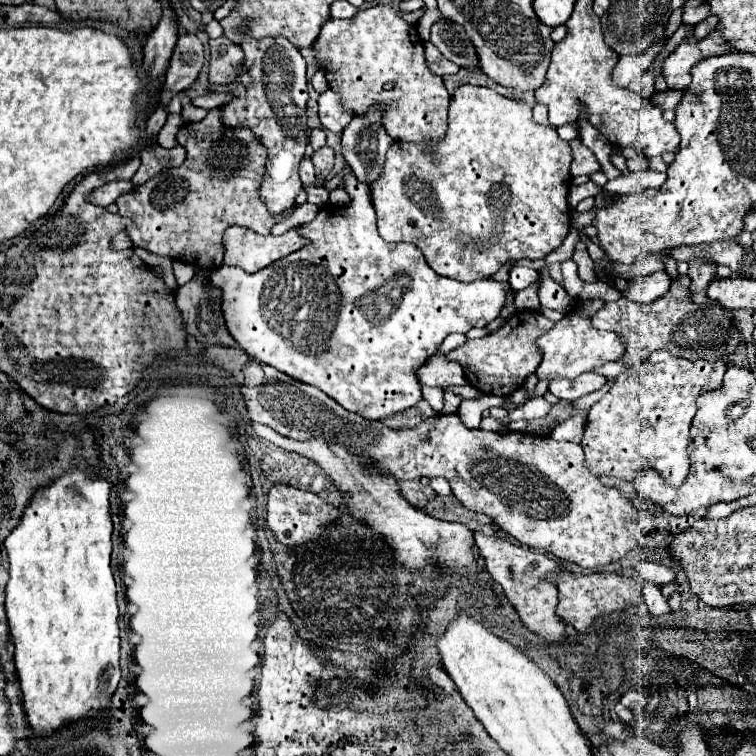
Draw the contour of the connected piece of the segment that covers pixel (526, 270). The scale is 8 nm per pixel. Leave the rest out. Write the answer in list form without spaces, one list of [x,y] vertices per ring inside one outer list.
[[[513,267],[509,271],[509,283],[511,283],[511,289],[513,291],[521,291],[521,289],[527,289],[529,285],[537,283],[537,271],[531,269],[531,267]]]

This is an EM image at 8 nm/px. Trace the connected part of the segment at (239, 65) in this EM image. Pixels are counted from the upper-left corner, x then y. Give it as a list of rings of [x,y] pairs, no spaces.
[[[227,37],[211,39],[211,67],[209,67],[209,81],[211,83],[229,83],[243,71],[245,55],[241,47]]]

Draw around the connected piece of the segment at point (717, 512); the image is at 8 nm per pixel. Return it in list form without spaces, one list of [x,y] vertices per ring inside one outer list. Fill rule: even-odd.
[[[739,499],[731,501],[731,503],[717,503],[717,505],[713,505],[713,507],[707,511],[707,517],[711,517],[711,519],[727,517],[729,513],[733,513],[733,511],[737,509],[737,503],[739,503]]]

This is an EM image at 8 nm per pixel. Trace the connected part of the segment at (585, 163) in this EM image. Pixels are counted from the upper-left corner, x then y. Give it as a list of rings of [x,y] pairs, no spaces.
[[[579,139],[571,141],[571,151],[573,151],[573,163],[571,163],[571,175],[593,175],[597,171],[601,171],[599,161],[595,159],[595,155],[589,151],[589,147],[585,147]]]

